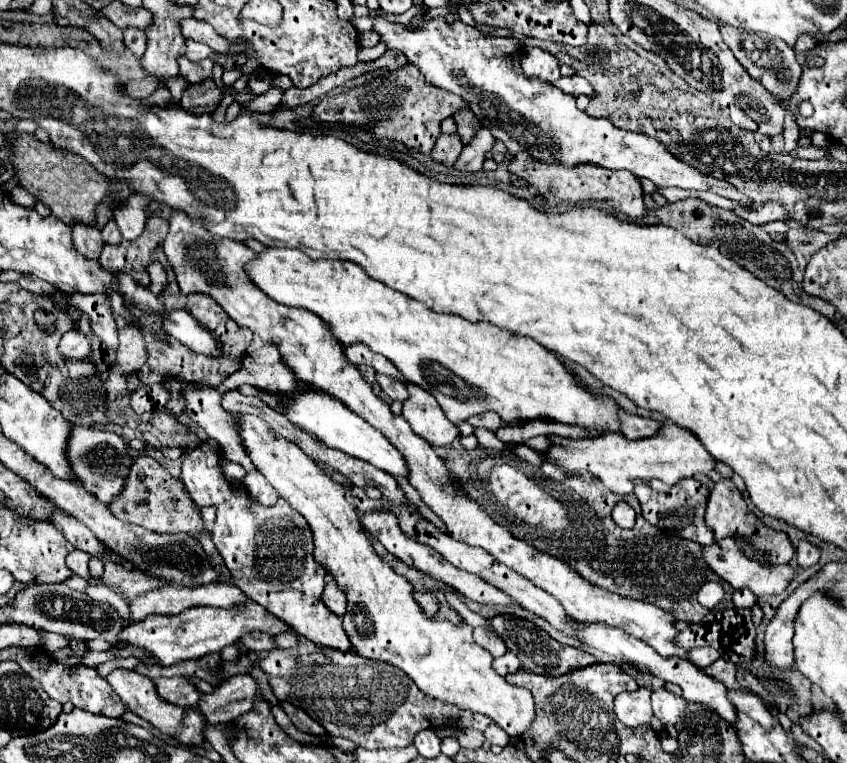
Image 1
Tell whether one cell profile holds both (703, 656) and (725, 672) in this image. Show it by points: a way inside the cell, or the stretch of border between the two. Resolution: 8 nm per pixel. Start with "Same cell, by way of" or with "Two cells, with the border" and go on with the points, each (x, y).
Two cells, with the border (702, 669), (704, 667), (709, 667), (710, 665), (712, 665), (712, 663), (715, 663), (721, 656)

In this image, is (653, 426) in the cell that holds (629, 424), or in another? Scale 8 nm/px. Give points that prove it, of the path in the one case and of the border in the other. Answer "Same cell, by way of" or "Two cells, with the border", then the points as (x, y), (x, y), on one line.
Same cell, by way of (641, 424)

